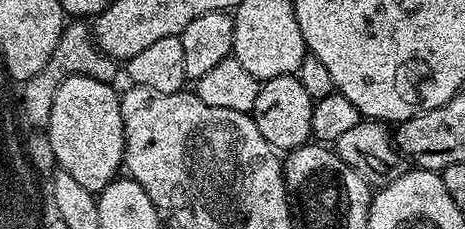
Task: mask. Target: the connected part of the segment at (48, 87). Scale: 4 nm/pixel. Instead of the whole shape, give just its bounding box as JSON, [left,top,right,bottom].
[23,18,117,125]

